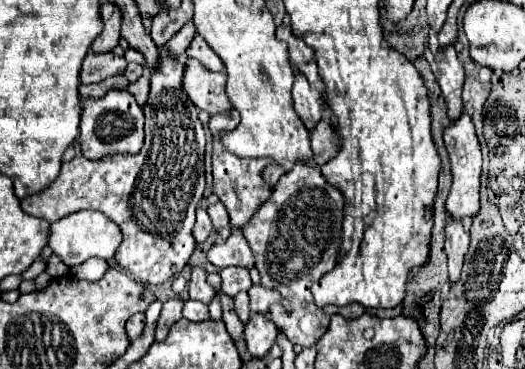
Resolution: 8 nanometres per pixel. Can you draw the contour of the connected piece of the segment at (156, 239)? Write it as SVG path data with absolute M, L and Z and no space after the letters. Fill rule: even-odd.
M160 55L158 67L152 71L148 101L142 105L146 123L144 123L144 147L140 149L140 153L106 155L104 159L98 161L90 161L86 157L74 157L70 163L62 163L62 171L58 179L46 191L22 199L24 213L46 219L50 223L82 209L102 211L106 217L118 223L124 235L124 241L114 255L116 263L122 269L126 269L134 279L152 285L164 283L172 279L176 273L180 273L182 267L188 263L190 255L194 253L196 243L192 237L192 227L196 221L196 207L202 199L204 185L206 185L204 183L206 135L198 119L198 109L194 107L194 103L190 103L188 95L182 91L184 69L186 69L184 59Z

